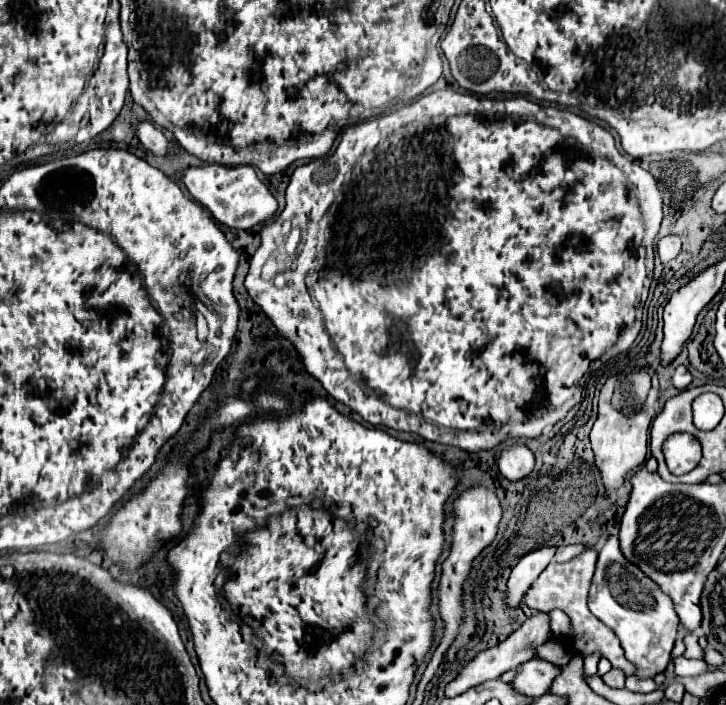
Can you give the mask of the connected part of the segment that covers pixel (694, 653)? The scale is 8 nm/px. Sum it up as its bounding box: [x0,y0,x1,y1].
[685,634,703,658]

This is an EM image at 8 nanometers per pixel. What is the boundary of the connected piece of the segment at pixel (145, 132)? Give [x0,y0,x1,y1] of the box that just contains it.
[133,120,167,154]

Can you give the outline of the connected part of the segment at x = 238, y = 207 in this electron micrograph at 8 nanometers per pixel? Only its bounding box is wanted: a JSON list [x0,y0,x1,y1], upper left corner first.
[183,164,277,228]

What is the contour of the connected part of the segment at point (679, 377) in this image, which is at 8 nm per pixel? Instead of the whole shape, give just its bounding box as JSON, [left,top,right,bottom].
[673,366,691,390]

